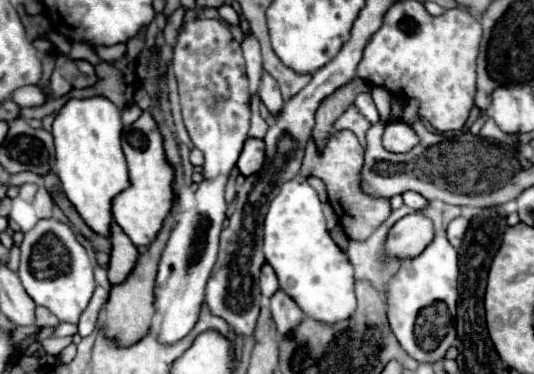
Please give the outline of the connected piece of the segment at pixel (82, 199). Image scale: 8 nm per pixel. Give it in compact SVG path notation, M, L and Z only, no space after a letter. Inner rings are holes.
M89 97L89 99L69 99L53 121L53 137L55 137L55 171L63 183L63 191L85 223L99 235L109 235L111 225L111 199L129 187L127 163L121 151L121 113L107 97Z

